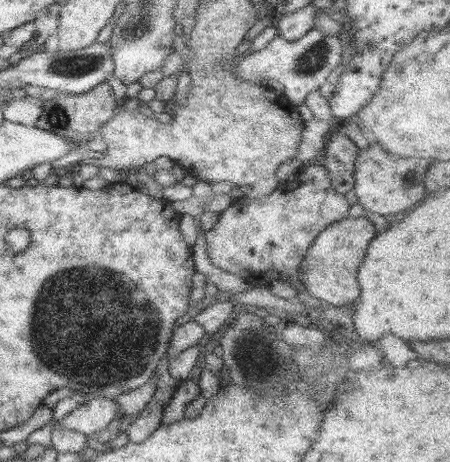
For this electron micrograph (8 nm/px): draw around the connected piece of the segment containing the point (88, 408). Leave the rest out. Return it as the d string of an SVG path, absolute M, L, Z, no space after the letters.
M96 397L71 411L59 422L90 437L93 433L111 431L110 424L115 419L117 410L115 398Z

